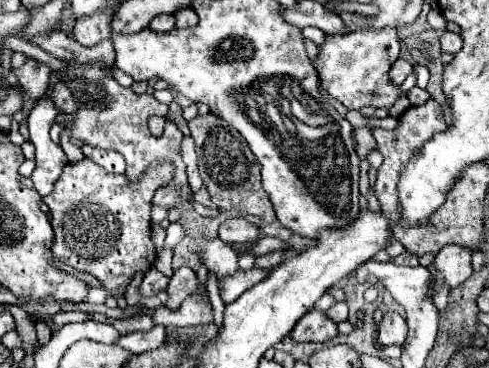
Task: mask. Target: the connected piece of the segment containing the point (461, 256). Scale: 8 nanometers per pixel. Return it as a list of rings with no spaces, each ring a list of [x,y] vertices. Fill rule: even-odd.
[[[446,245],[438,251],[434,265],[444,275],[444,281],[450,287],[458,287],[472,275],[470,259],[472,259],[470,249],[462,249],[460,245]]]

